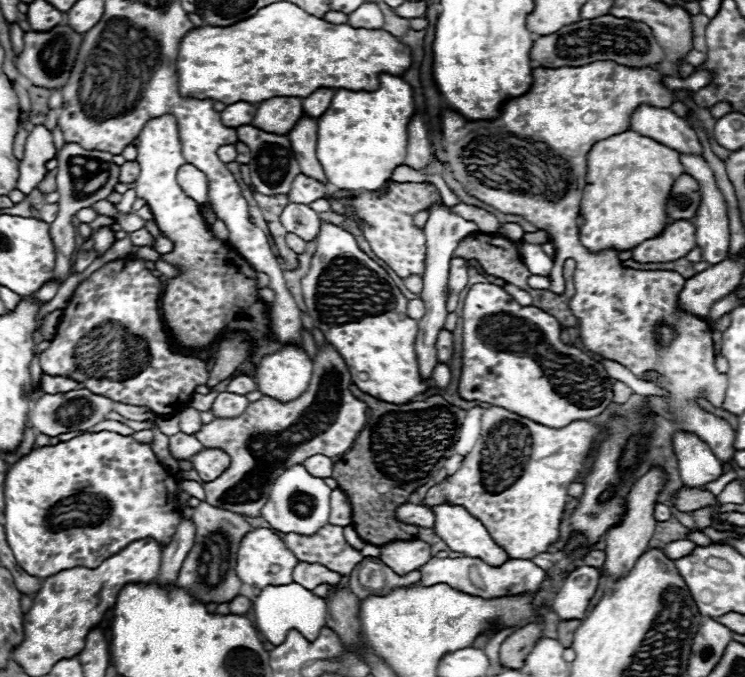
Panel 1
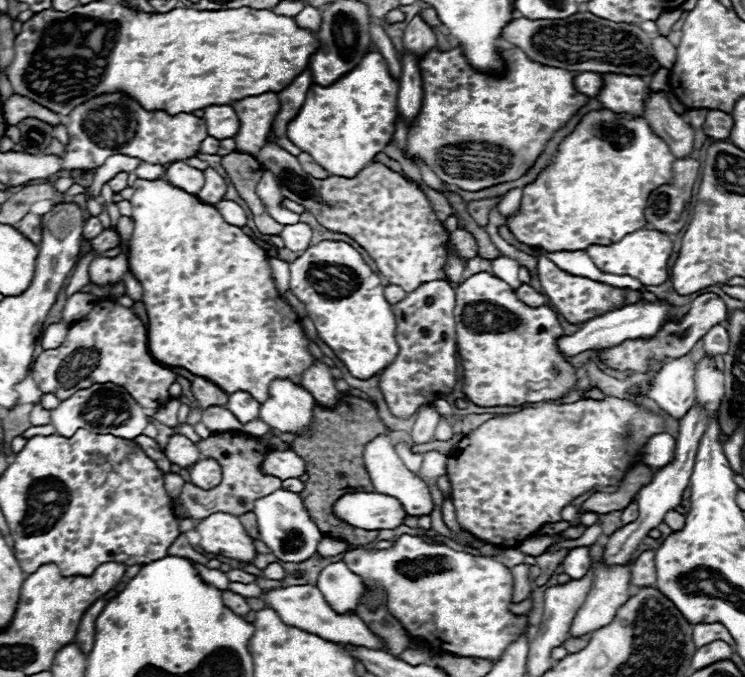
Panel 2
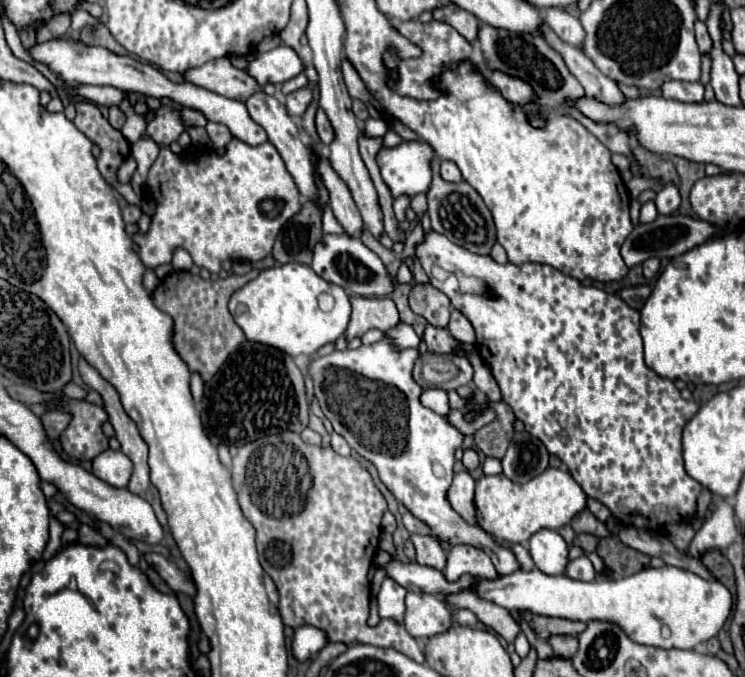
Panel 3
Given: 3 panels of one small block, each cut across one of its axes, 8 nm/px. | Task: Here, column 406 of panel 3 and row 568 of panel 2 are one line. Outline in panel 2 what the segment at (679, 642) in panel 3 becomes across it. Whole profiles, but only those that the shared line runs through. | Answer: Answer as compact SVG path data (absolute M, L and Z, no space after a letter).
M572 548L570 554L566 556L566 560L562 562L564 574L568 574L574 580L580 580L586 576L586 572L590 570L590 556L588 556L588 548Z

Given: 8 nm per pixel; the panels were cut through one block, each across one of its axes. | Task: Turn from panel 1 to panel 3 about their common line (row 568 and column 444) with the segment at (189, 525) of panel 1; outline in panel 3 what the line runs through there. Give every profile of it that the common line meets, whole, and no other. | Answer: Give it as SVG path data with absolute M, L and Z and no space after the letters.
M444 160L444 162L440 164L440 174L442 174L442 178L448 180L448 182L460 182L460 180L462 180L462 174L460 174L458 166L456 166L454 162L450 162L450 160Z

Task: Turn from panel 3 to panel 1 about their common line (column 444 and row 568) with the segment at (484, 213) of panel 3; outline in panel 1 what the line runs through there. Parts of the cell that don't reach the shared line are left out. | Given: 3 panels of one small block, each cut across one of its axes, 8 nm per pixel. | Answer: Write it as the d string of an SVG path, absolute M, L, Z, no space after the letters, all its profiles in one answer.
M200 502L200 506L194 508L194 524L196 524L196 538L194 548L186 556L180 574L178 574L178 586L188 590L192 598L196 598L202 604L222 604L232 602L234 596L240 594L240 578L236 576L236 560L238 560L238 548L246 532L252 530L252 526L246 522L244 516L234 514L224 508L210 506L206 502Z

